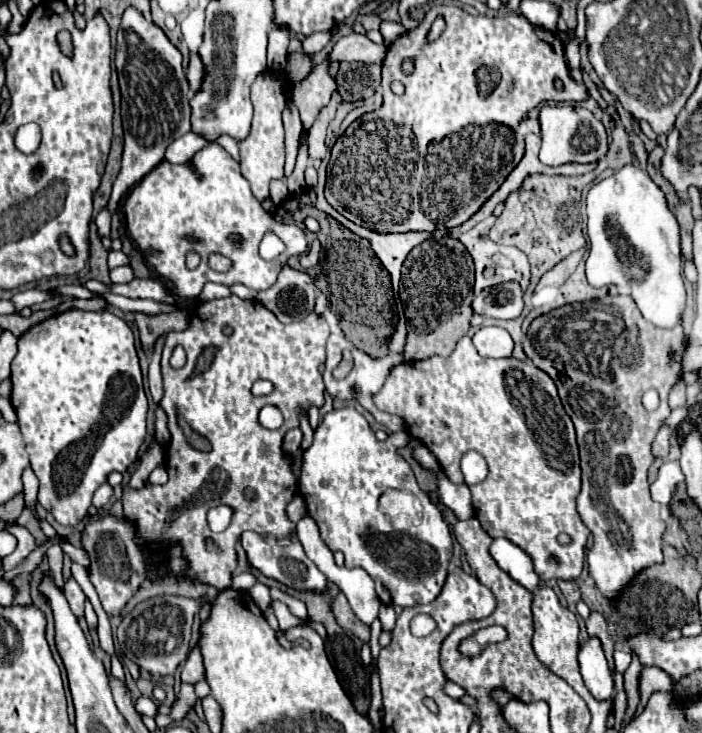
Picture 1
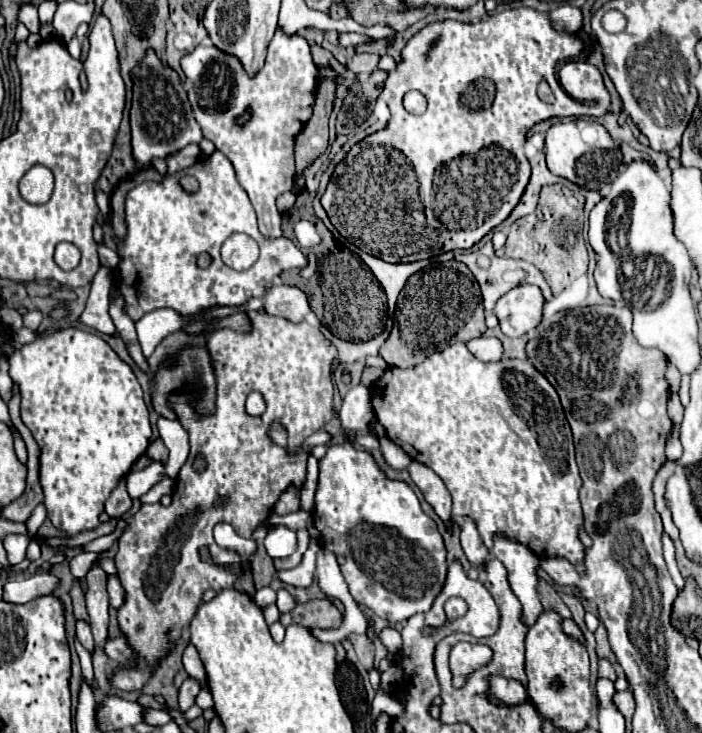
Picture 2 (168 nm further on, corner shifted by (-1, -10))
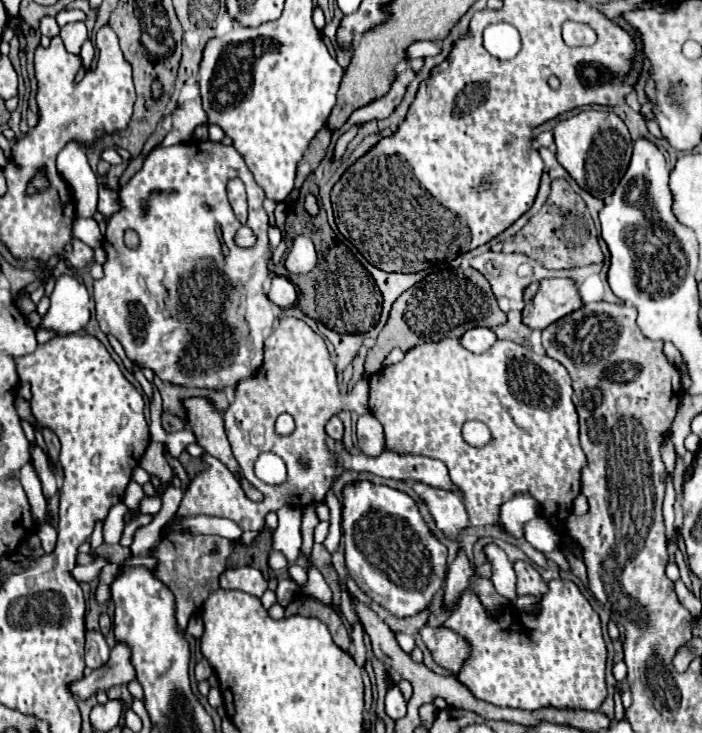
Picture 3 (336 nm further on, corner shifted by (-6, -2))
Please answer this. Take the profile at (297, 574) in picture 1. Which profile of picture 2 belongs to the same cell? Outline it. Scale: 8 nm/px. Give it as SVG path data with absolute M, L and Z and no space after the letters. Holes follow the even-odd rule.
M311 541L307 551L303 553L301 563L295 569L277 573L277 577L283 583L293 585L293 587L309 587L313 583L313 575L315 575L315 555L317 555L317 551L319 551L319 545L315 541Z

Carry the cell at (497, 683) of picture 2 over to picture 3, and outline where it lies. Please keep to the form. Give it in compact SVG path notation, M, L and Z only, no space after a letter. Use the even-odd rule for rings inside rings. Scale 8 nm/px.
M548 581L540 615L518 613L508 607L498 619L492 619L486 617L476 595L464 593L458 609L444 625L464 635L472 645L472 657L464 663L458 679L482 701L530 711L544 705L594 711L606 697L606 645L600 619L572 581Z

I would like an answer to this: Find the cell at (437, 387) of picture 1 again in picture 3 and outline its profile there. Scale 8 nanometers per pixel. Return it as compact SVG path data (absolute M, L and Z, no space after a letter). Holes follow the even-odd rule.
M454 337L442 339L438 343L424 343L424 345L418 345L418 347L410 349L400 363L396 363L392 367L386 367L386 369L382 369L382 371L378 371L378 373L374 373L370 377L370 413L384 425L384 435L386 435L386 447L388 449L402 451L402 453L418 453L418 455L426 455L426 457L432 457L432 459L440 459L448 467L450 479L458 487L458 491L460 491L460 495L464 499L464 505L468 509L470 519L486 519L486 523L496 525L498 519L500 519L500 507L508 499L512 499L514 495L528 493L528 495L532 495L538 501L540 515L546 517L546 521L550 521L550 525L560 535L566 533L566 525L564 523L566 523L566 519L568 519L568 515L572 511L572 501L580 493L580 475L582 475L582 469L586 467L586 455L584 455L584 451L582 451L582 447L578 443L578 415L576 415L576 409L574 409L574 403L572 403L572 387L570 387L568 371L564 371L564 367L560 363L556 363L554 359L550 359L548 355L534 353L530 347L518 345L514 341L496 341L492 345L492 349L488 349L482 355L466 351L460 345L460 341L454 339ZM468 419L482 421L490 429L492 439L484 447L472 447L472 445L468 445L464 441L462 425Z

